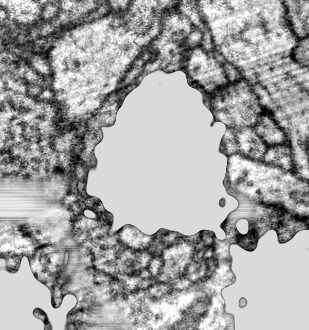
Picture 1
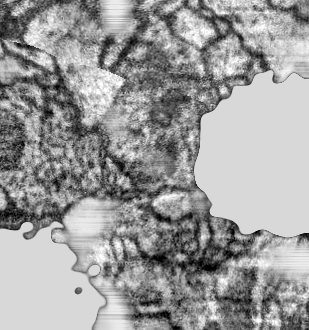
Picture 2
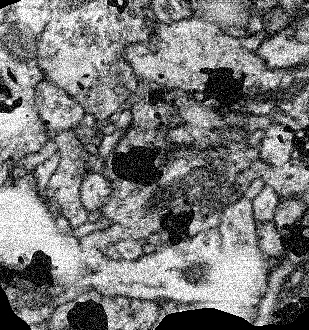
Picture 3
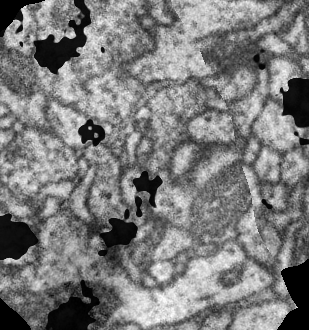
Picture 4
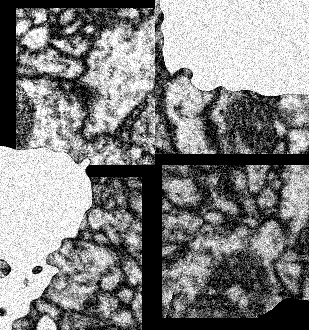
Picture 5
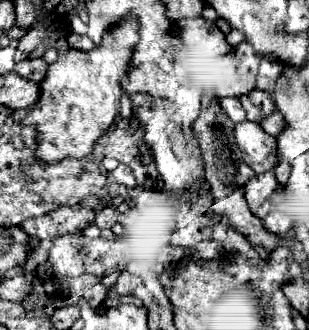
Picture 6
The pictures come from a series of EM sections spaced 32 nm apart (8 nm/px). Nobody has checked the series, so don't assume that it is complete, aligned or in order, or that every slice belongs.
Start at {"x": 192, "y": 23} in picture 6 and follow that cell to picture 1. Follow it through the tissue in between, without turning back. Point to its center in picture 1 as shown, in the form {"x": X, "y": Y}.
{"x": 203, "y": 67}

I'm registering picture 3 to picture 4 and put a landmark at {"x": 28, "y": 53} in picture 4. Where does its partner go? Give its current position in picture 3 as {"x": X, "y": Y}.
{"x": 38, "y": 26}

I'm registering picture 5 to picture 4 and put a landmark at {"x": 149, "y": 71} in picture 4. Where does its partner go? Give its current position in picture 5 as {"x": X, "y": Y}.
{"x": 110, "y": 117}

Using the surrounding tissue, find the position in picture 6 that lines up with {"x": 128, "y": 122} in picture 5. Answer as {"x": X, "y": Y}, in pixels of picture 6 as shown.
{"x": 99, "y": 142}

